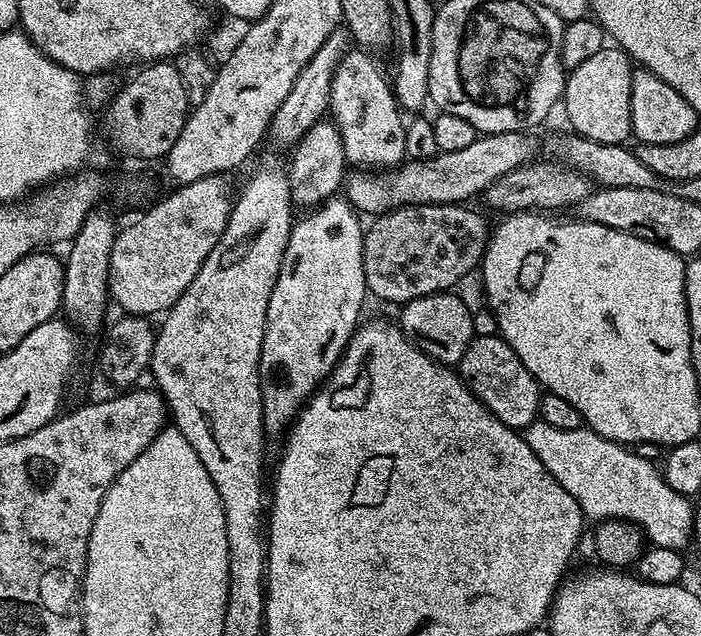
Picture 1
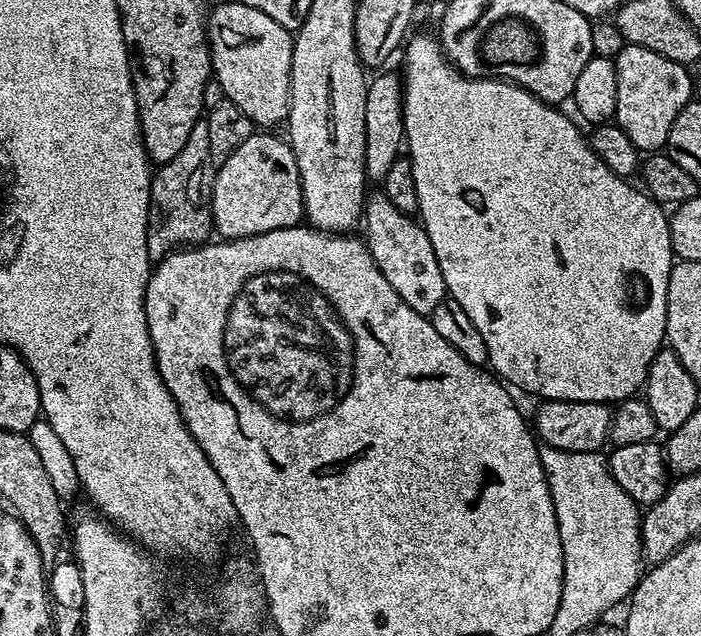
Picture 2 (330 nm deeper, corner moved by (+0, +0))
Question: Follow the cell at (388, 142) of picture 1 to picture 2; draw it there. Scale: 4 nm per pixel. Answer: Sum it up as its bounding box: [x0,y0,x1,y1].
[362,194,446,316]

